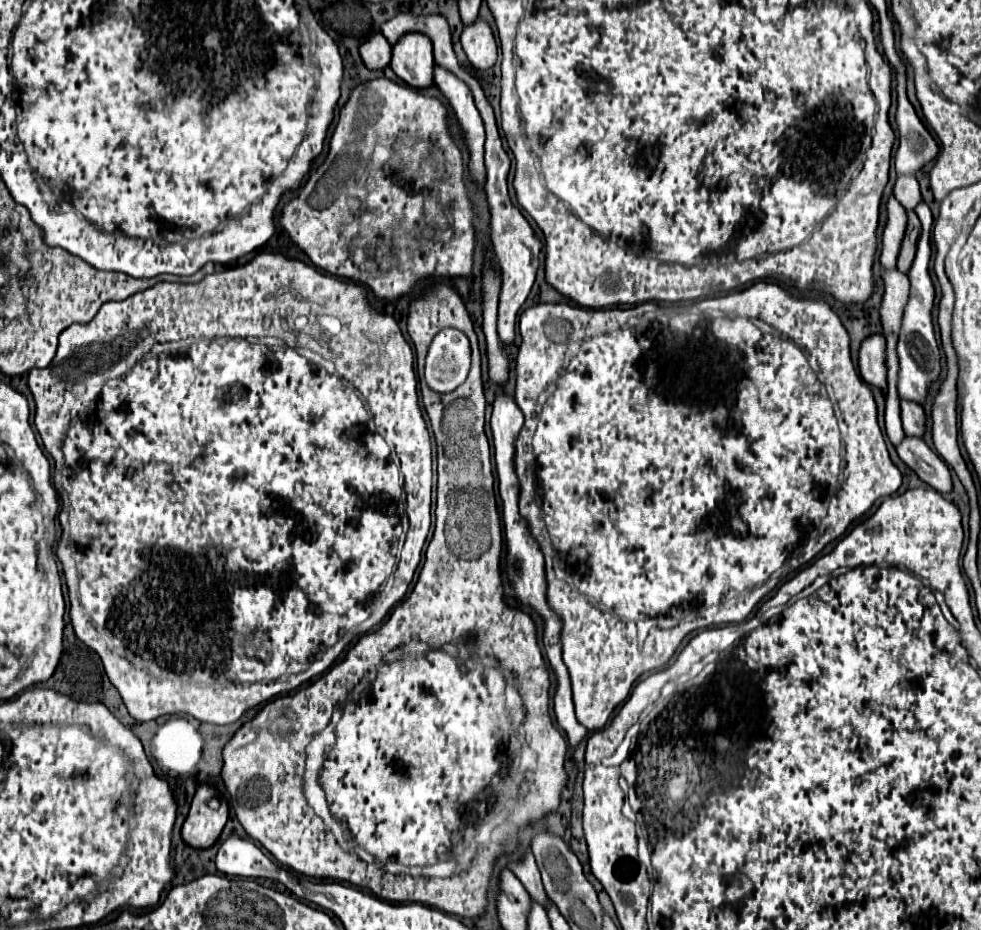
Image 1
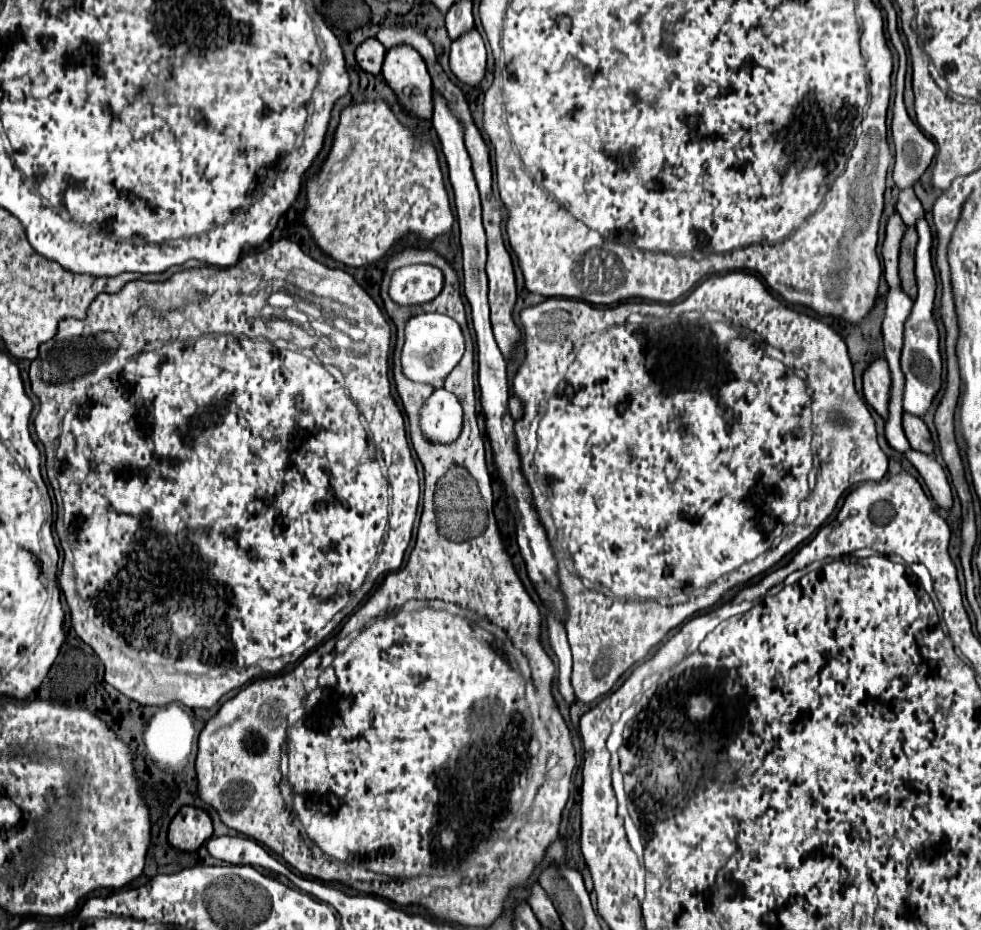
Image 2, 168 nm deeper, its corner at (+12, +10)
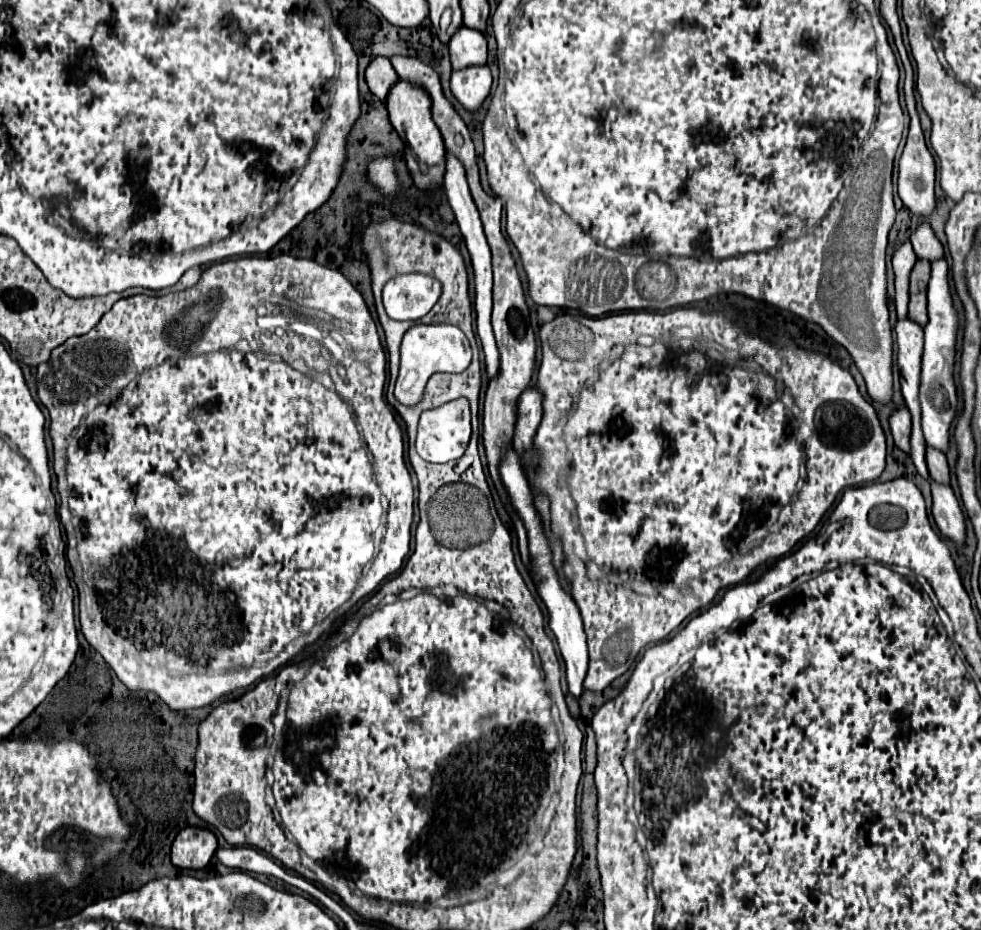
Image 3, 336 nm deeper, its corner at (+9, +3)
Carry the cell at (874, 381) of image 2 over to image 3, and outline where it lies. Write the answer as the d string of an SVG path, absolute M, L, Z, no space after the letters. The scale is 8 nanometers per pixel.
M906 407L898 409L892 417L890 417L890 429L892 429L892 437L898 449L902 449L904 453L910 455L910 413Z

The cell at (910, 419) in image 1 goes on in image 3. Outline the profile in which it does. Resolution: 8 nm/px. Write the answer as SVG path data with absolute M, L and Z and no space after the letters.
M928 447L926 461L928 461L930 479L936 481L936 483L942 483L942 485L950 485L950 469L948 469L948 463L946 463L946 455Z

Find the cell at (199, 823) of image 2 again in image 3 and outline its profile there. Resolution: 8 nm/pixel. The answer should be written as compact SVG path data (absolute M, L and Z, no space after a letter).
M186 827L172 843L172 863L180 869L204 869L214 857L218 843L208 829Z

